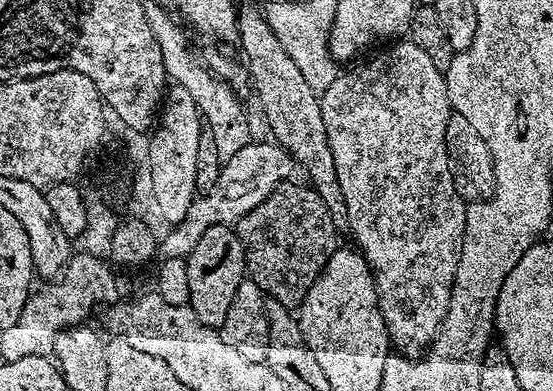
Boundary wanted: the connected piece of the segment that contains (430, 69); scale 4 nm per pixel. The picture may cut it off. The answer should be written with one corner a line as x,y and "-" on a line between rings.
399,40
383,49
387,48
388,50
381,51
376,58
371,58
368,62
360,61
355,64
360,64
360,66
355,66
344,74
343,71
336,73
333,84
329,84
329,88
321,91
319,103
321,104
321,120
325,120
325,136
333,152
333,164
337,164
337,184
341,184
341,196
345,196
349,234
355,237
354,245
371,269
377,288
379,311
385,320
390,345
404,358
415,360
426,354
427,347
439,335
439,326
445,320
445,312
449,312
453,280
465,236
467,206
463,198
457,196
457,188
453,184
453,176
449,172
449,160
445,152
445,124
449,124
449,116
453,111
447,95
447,80
444,71
439,70
437,64
433,64
433,60
429,60
429,56
425,56
425,52
421,52
421,48
417,48
415,42

